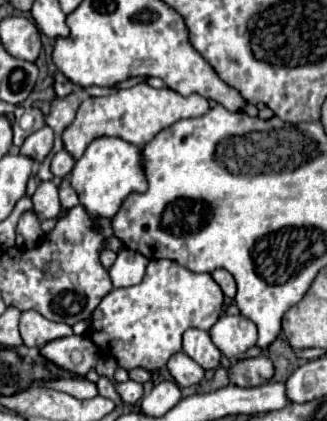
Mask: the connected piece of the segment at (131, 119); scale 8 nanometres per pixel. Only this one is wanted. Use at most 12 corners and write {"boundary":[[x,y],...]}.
{"boundary":[[149,84],[83,100],[63,132],[75,160],[95,138],[143,148],[209,102]]}

